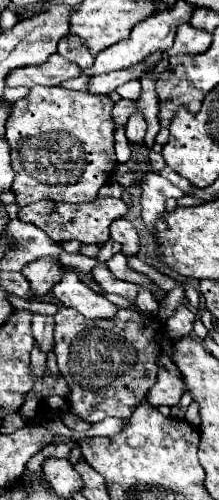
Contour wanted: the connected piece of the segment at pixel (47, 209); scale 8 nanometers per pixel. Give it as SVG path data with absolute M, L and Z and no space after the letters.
M96 199L90 203L56 203L56 201L40 201L32 205L24 205L18 213L20 221L34 223L42 231L50 235L52 241L70 241L76 239L80 243L104 243L110 239L110 223L118 217L124 217L126 213L126 203L122 199Z

